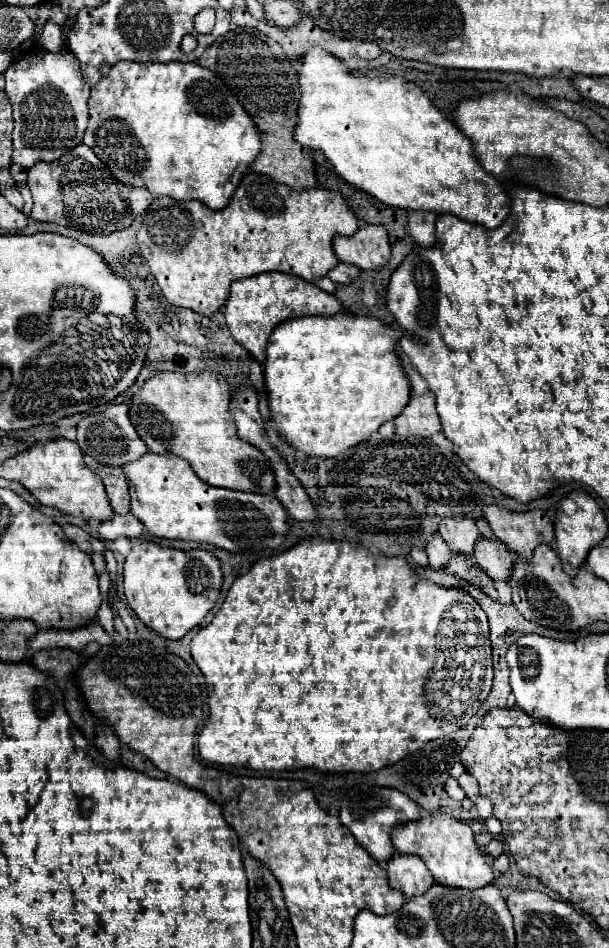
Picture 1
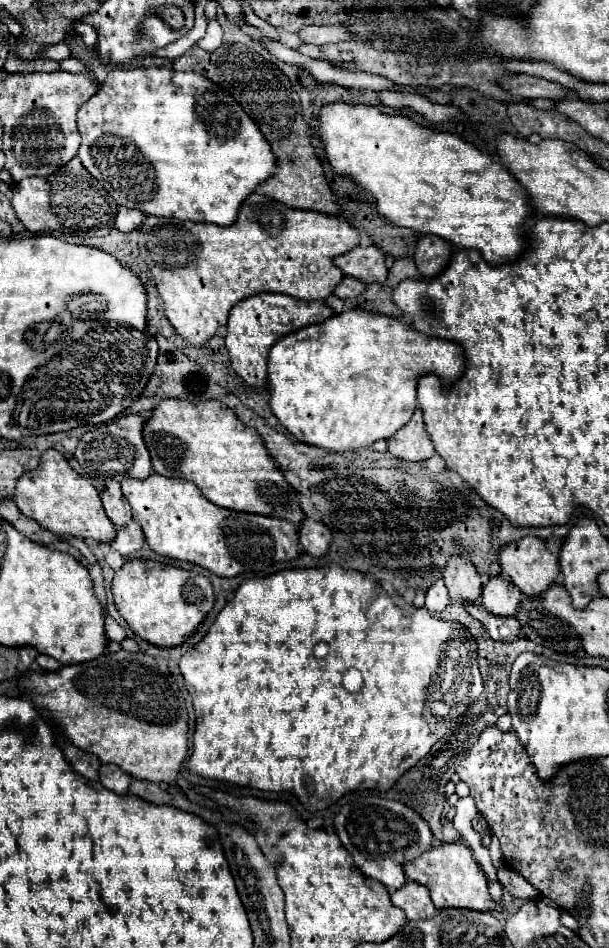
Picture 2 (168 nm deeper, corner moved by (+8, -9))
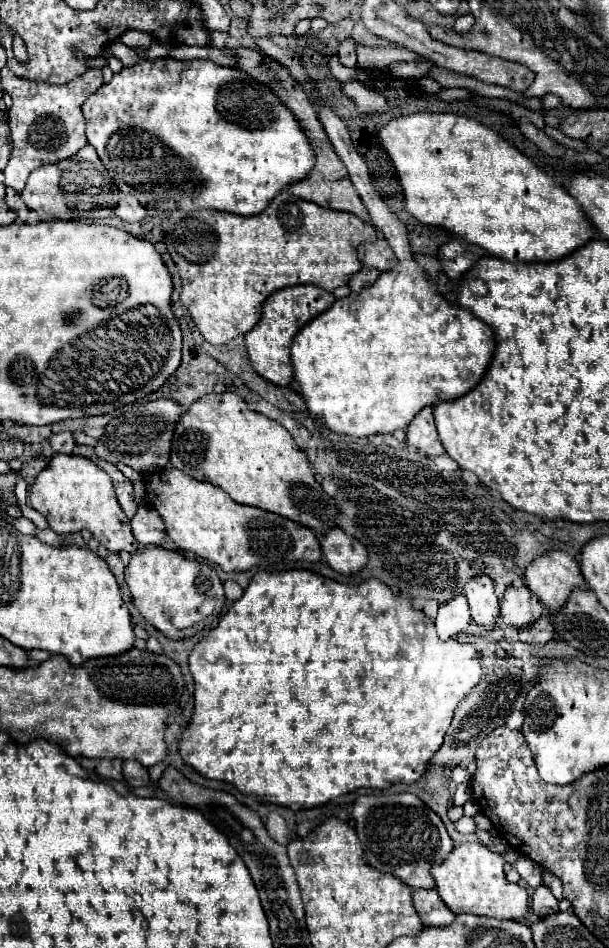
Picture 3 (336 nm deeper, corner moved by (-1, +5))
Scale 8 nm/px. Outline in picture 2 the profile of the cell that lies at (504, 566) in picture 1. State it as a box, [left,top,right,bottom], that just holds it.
[481,576,521,616]

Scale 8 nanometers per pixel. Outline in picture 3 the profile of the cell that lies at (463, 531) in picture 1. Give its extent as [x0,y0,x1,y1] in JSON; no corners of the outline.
[464,576,500,630]

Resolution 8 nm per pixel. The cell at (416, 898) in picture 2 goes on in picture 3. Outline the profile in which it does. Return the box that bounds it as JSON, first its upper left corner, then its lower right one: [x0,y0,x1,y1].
[414,890,454,926]

